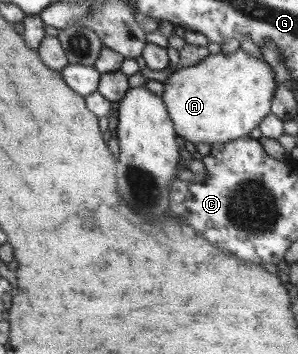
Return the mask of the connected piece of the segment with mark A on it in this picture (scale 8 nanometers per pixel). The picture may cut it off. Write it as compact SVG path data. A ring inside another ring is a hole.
M241 48L232 54L220 52L210 54L198 64L178 67L164 82L162 99L167 104L171 121L175 122L176 134L192 144L227 143L237 138L246 137L258 128L264 117L271 113L276 90L276 78L270 63L251 57Z

